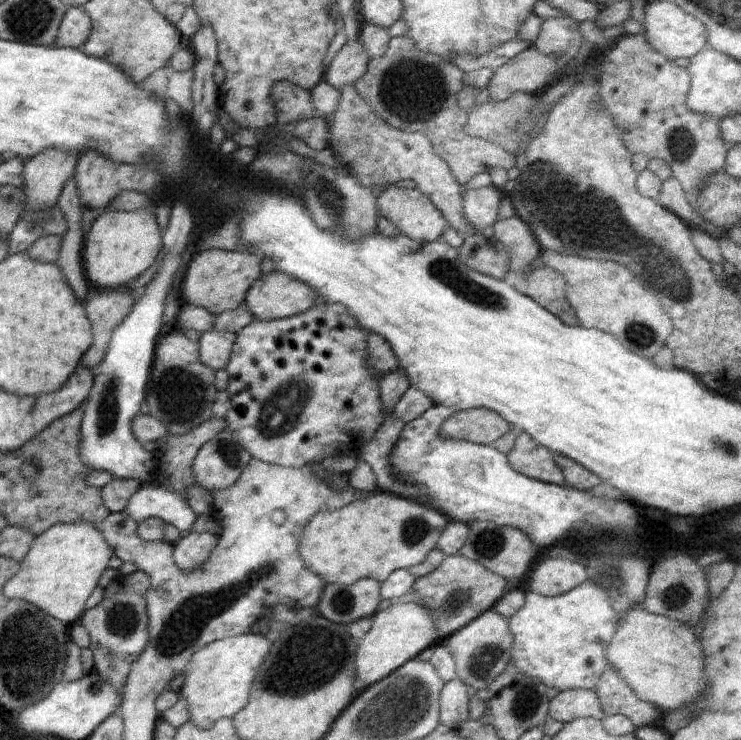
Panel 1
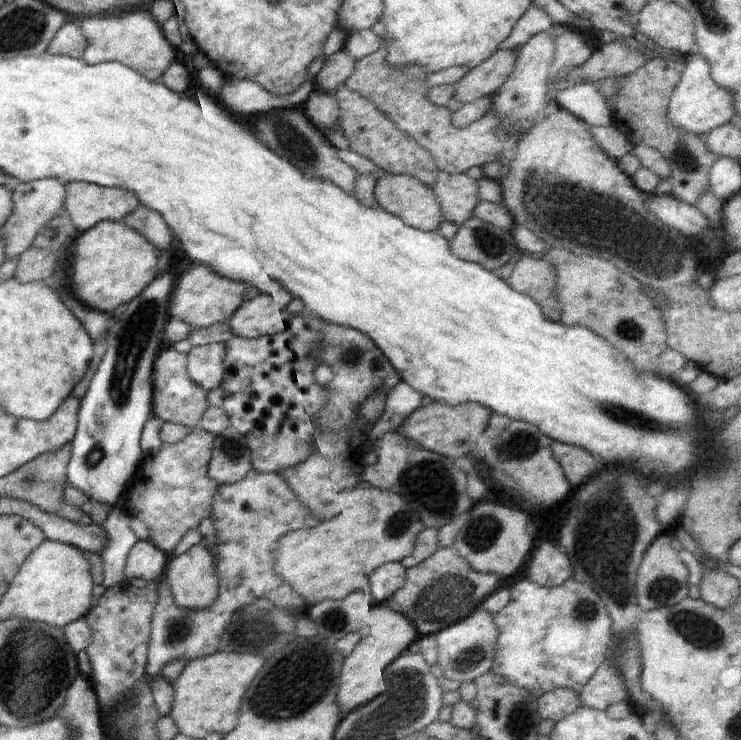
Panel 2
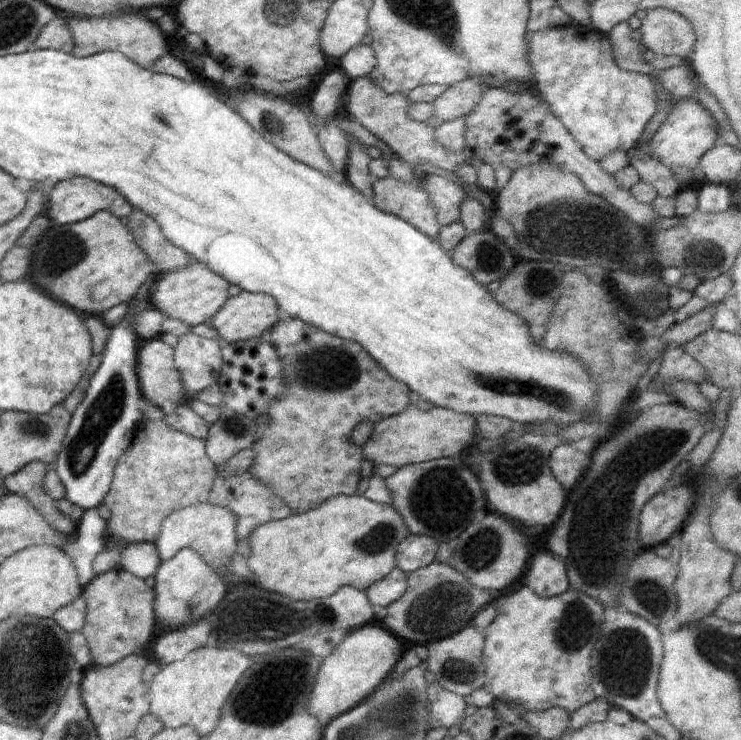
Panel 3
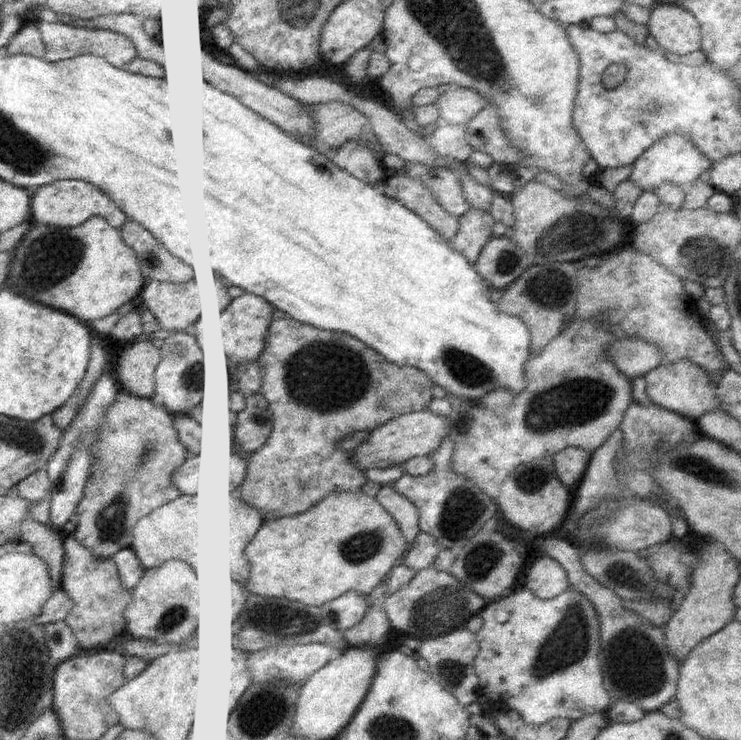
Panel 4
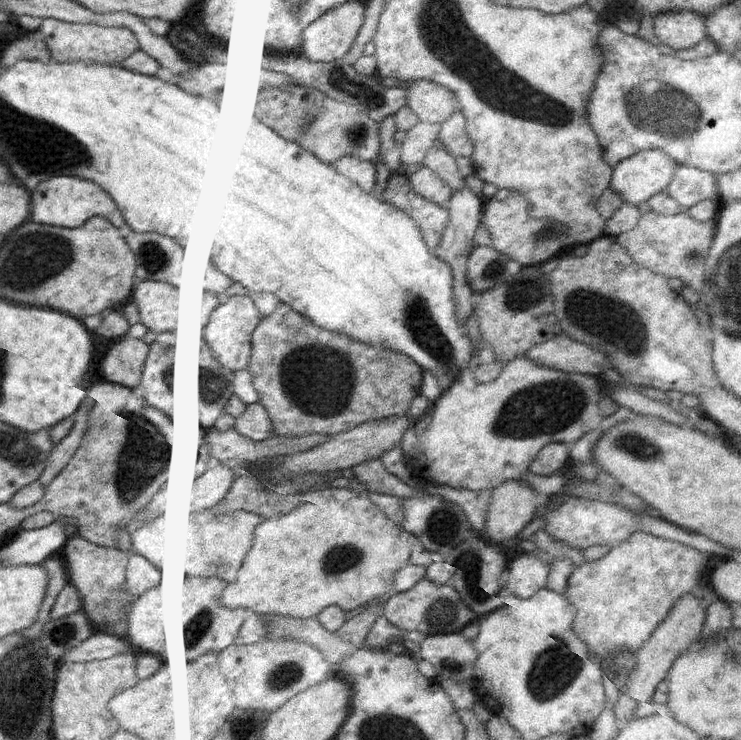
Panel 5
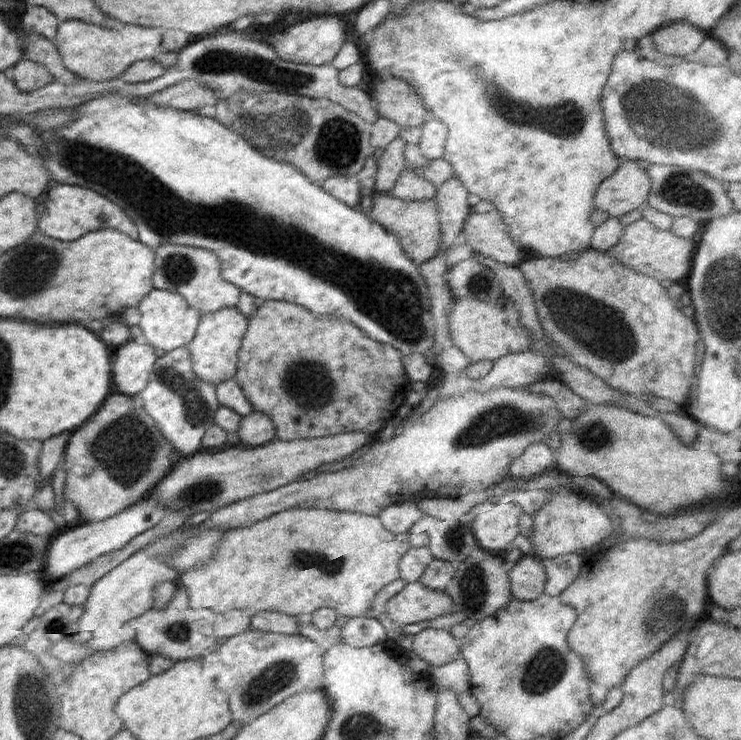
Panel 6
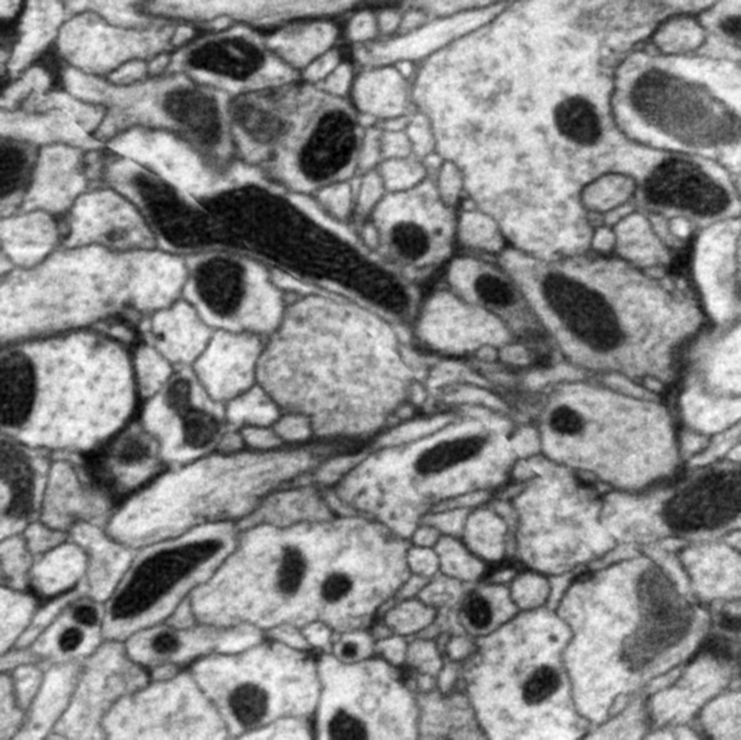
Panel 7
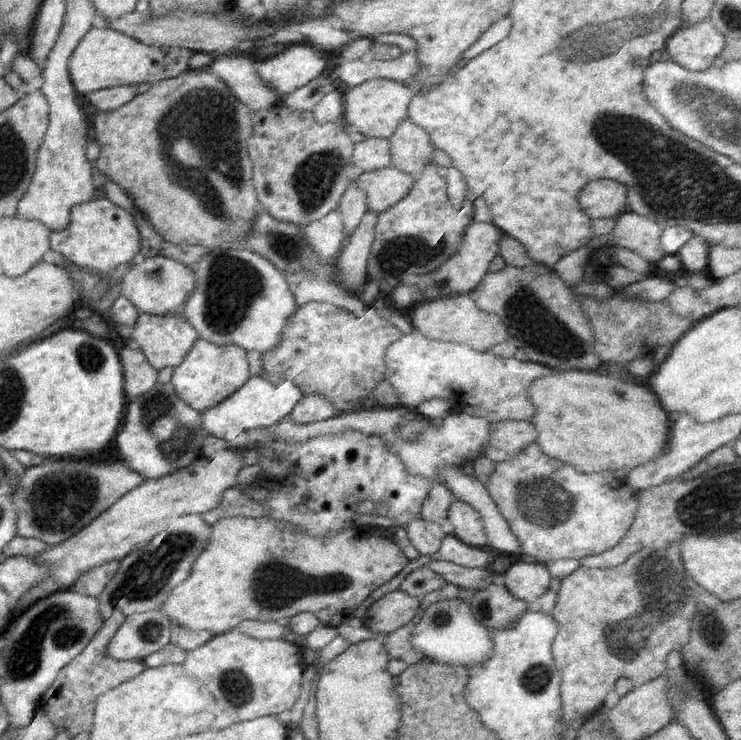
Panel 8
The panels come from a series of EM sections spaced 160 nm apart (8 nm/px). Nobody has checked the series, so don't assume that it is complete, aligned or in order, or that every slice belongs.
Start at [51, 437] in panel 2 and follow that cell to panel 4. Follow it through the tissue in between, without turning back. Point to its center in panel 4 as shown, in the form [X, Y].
[12, 449]

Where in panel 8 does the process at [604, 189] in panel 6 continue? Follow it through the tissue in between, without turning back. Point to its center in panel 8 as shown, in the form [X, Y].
[603, 199]

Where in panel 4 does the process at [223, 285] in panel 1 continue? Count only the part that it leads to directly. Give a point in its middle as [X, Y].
[177, 306]

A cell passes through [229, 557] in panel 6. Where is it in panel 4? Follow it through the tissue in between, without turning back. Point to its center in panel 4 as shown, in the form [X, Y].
[348, 542]

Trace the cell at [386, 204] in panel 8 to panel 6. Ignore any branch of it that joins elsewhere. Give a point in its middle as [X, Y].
[410, 187]

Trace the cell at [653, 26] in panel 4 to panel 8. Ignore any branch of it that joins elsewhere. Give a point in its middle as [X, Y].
[694, 47]

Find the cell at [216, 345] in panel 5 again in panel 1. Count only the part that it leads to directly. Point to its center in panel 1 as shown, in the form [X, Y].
[276, 295]

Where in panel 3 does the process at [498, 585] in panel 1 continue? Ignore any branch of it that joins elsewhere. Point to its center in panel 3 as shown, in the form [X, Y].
[438, 602]

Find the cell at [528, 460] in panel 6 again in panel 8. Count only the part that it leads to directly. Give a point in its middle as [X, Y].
[506, 440]

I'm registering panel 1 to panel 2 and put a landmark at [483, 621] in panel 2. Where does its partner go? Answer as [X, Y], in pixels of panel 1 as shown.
[486, 630]

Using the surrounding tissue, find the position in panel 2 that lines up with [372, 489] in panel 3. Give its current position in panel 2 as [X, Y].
[369, 480]

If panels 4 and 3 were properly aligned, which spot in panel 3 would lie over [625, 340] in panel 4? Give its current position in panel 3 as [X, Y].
[610, 340]

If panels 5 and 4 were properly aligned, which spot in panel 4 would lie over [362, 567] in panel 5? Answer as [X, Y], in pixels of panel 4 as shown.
[364, 563]

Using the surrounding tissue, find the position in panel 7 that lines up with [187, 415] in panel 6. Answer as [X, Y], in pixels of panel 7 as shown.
[203, 420]

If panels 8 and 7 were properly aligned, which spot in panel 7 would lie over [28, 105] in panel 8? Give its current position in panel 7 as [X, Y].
[43, 105]

